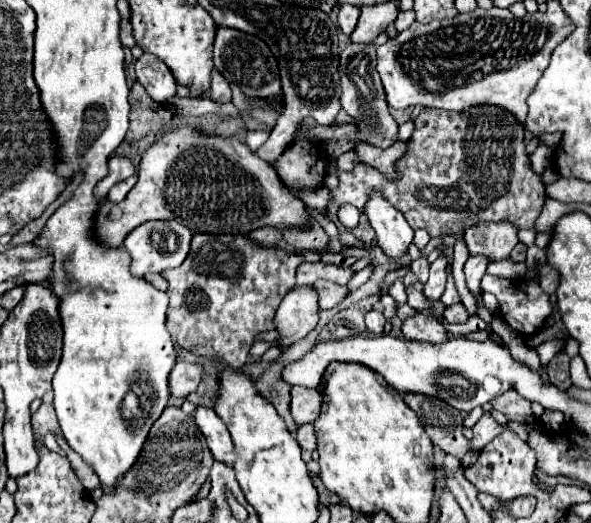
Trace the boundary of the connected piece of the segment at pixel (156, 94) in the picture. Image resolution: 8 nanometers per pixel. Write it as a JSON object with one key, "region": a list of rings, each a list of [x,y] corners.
{"region":[[[144,53],[136,63],[136,81],[146,89],[152,101],[164,103],[176,95],[176,81],[170,75],[170,69],[150,53]]]}

